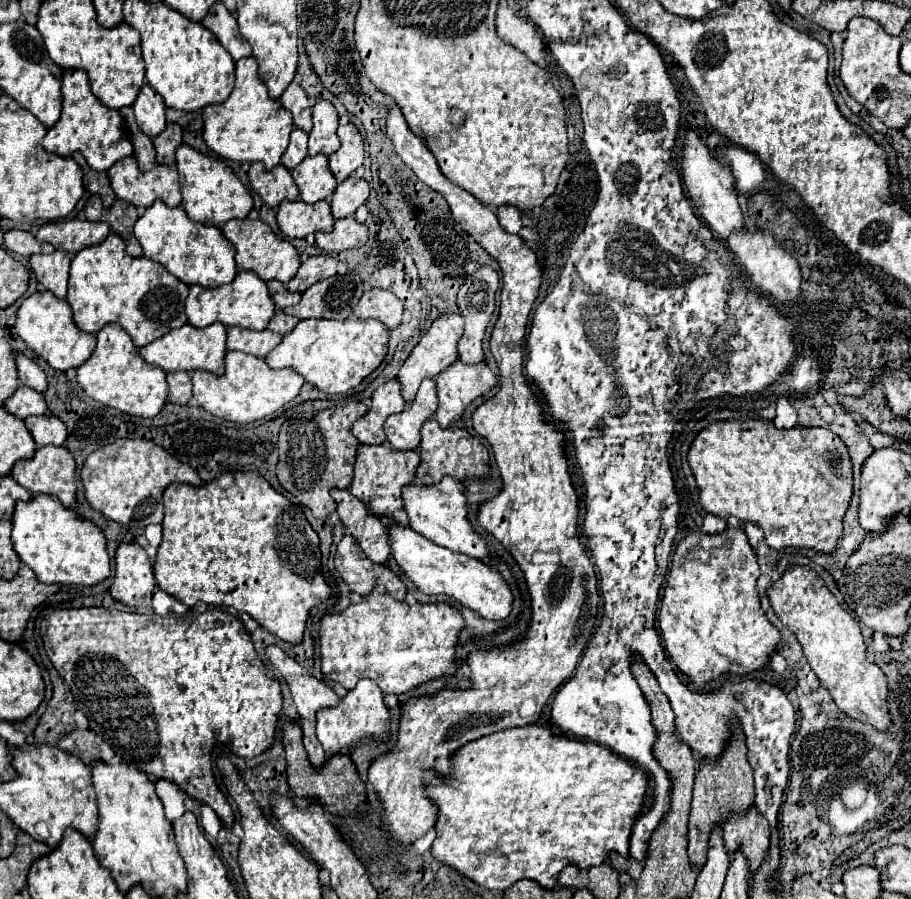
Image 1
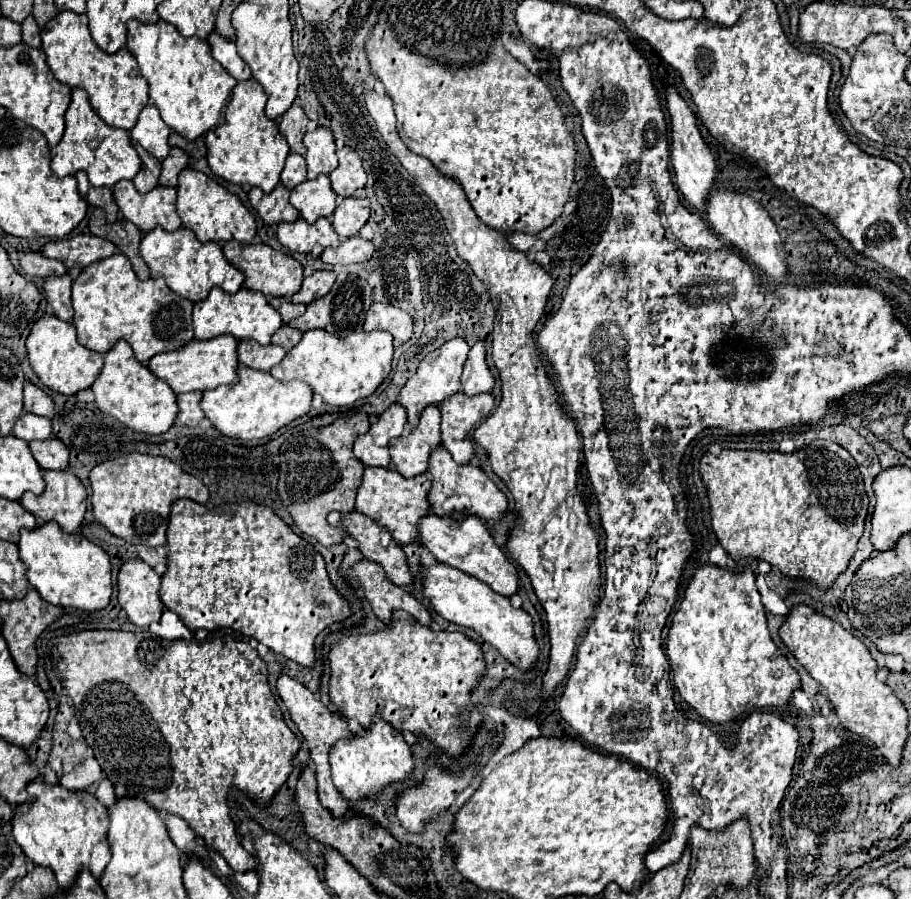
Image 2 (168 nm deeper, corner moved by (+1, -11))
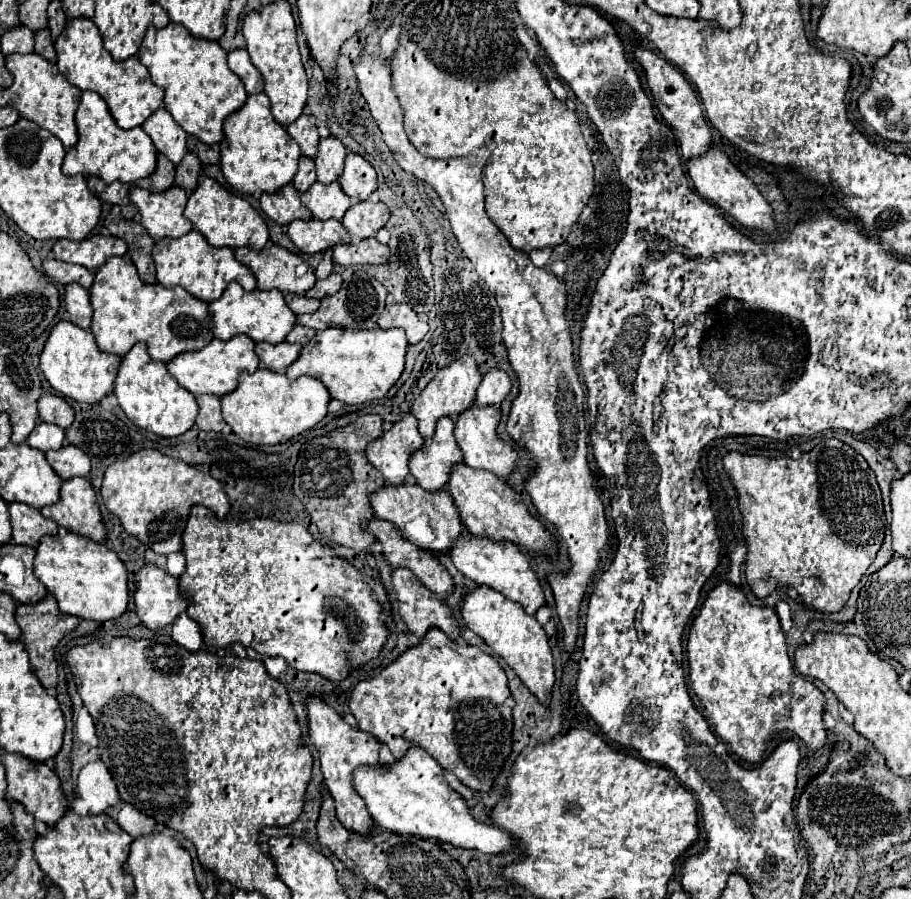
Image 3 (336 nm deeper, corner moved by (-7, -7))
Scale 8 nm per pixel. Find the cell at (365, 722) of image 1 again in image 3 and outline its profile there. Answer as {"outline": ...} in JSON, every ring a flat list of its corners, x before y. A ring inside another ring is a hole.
{"outline":[[410,747,410,751,390,767,360,767,354,771,354,787,366,801,374,821,392,833,436,839,488,855,512,851,512,837,496,825,476,821,462,795,448,785,436,759,420,747]]}

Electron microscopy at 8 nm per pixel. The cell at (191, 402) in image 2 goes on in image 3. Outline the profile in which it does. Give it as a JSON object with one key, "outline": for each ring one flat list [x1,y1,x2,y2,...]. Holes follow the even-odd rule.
{"outline":[[198,395,198,405,200,405,200,413,196,419,196,425,202,431,222,431,226,427,226,421,222,417,222,403,220,397,214,395]]}

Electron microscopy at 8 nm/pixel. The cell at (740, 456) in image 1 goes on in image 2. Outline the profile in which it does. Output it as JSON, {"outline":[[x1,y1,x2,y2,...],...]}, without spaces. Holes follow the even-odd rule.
{"outline":[[818,439,794,453,742,449,724,449,720,455,706,453,700,459,700,475,710,499,712,529,734,561,758,557,782,571,782,575,804,577,818,583,820,589,828,589,846,569,864,531,868,495,856,461,838,443]]}

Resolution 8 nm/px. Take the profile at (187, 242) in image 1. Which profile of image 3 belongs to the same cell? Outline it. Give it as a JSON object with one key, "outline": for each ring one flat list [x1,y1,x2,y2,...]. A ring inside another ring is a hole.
{"outline":[[190,231,178,239,162,239,154,245,152,257,156,263,156,279,166,287,184,287,190,295,200,301,216,301,230,281,238,281,246,291,256,289,254,273,236,261,230,247,212,247,198,231]]}

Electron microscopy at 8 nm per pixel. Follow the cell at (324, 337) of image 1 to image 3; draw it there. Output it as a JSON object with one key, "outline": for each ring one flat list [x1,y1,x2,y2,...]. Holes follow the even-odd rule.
{"outline":[[328,327,302,349,298,363,286,369,288,379,298,379,302,375,320,379,332,399,338,399,346,405,362,405,374,399,382,399,388,389,400,379,406,361,408,339,402,329,344,329]]}

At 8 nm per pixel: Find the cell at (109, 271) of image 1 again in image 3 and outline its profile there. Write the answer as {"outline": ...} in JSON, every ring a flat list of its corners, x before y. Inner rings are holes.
{"outline":[[110,257,110,261,96,271,90,301,94,307,90,331,104,353,124,357,134,343,142,341,148,345,154,359,168,363,180,353,200,351,214,339,208,303,192,297,182,287,168,289,160,283,142,283,134,263,128,257]]}

